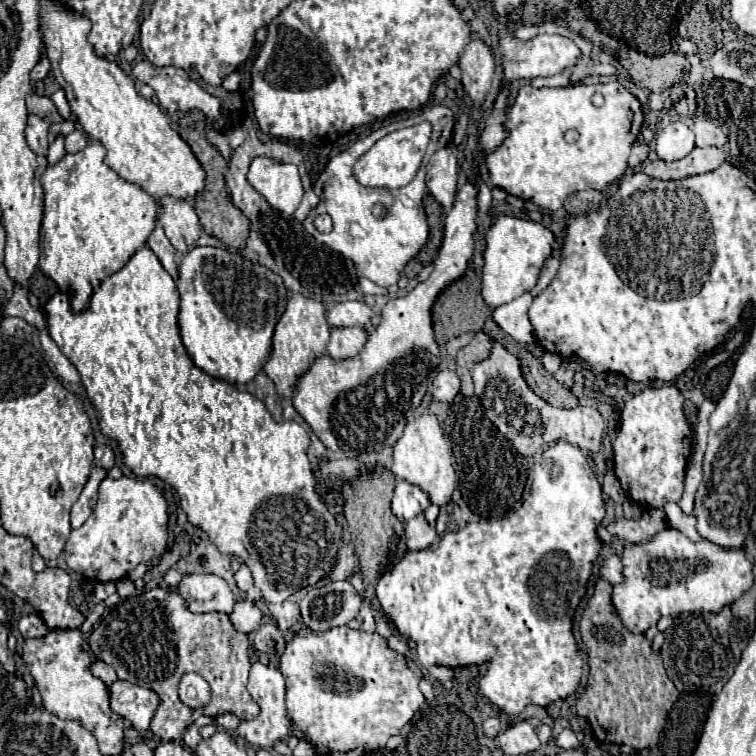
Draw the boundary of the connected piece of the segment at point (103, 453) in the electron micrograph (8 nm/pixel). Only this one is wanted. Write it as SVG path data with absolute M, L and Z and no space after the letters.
M98 446L94 450L94 456L96 456L96 466L102 466L106 470L110 470L114 466L116 456L114 456L114 450L110 446Z

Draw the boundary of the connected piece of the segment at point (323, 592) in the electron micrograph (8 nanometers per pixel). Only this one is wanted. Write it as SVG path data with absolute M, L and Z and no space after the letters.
M348 580L328 582L310 588L300 602L302 620L308 628L320 632L348 624L358 616L362 598Z

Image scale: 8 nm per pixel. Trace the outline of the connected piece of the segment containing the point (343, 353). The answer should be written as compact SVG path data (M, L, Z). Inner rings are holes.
M332 328L328 354L334 360L354 358L356 354L362 352L366 340L368 340L368 332L364 328Z

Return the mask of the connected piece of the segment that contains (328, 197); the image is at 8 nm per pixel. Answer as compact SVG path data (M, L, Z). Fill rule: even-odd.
M432 106L430 110L424 110L422 116L410 116L408 120L394 122L390 126L384 126L384 128L372 132L364 140L358 140L352 148L348 148L328 160L324 172L320 174L320 178L314 184L314 192L320 202L316 208L310 210L308 218L302 222L304 230L310 236L314 236L320 244L326 244L334 252L340 252L342 256L350 258L356 264L356 270L360 276L364 276L384 288L388 288L400 280L404 266L420 252L420 248L428 240L428 222L426 222L426 212L422 206L422 200L426 196L426 166L420 168L420 172L408 186L398 188L398 190L386 190L386 188L366 188L366 186L358 184L358 180L354 176L354 164L380 138L384 138L384 134L390 134L398 128L412 126L418 122L432 124L434 150L440 150L450 142L452 128L454 128L454 112L446 106ZM326 214L330 214L332 220ZM332 222L334 222L334 230L332 230ZM320 232L330 232L330 234L320 234Z

